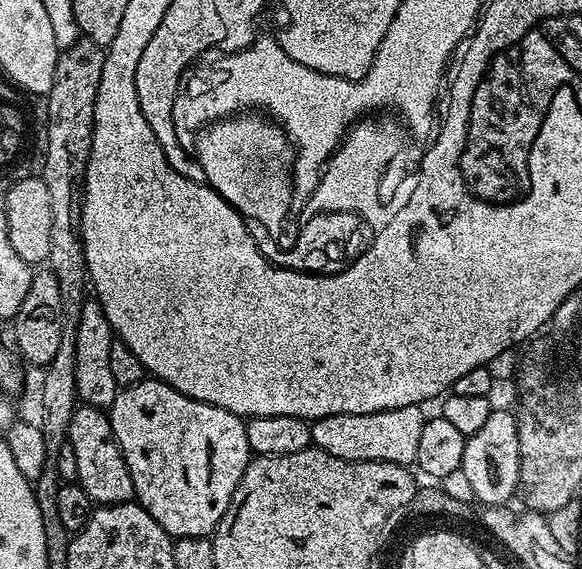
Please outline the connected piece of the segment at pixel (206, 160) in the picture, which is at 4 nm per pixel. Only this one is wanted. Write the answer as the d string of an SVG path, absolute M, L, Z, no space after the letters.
M246 111L231 117L223 117L220 121L214 121L211 125L206 125L205 128L198 134L199 149L195 151L197 162L203 167L203 175L205 176L204 184L210 185L223 200L229 205L233 206L242 217L248 219L250 222L258 221L263 228L269 233L277 233L285 225L285 216L291 213L291 206L293 204L293 163L295 160L295 150L289 144L289 137L285 134L285 130L277 124L276 121L270 119L268 116L262 115L257 111Z

